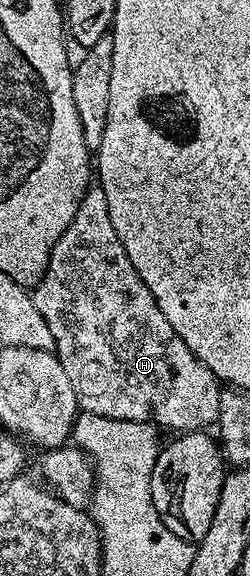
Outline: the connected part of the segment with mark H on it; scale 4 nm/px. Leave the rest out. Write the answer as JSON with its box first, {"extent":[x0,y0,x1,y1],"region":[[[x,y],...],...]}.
{"extent":[31,183,221,431],"region":[[[98,183],[84,193],[82,203],[78,203],[78,215],[62,231],[58,243],[52,245],[46,271],[31,294],[34,307],[38,307],[46,327],[50,327],[50,335],[54,335],[56,358],[62,363],[62,371],[66,371],[77,406],[83,412],[123,421],[150,421],[161,430],[204,431],[215,426],[220,414],[221,382],[182,343],[174,327],[166,323],[166,315],[158,311],[154,295],[134,271],[122,239],[118,239],[118,231],[110,223],[106,191]]]}

